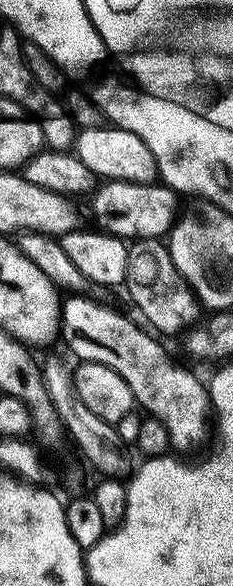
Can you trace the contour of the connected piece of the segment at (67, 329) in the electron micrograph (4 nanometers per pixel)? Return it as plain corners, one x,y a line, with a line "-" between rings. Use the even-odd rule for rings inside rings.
68,296
68,299
63,299
62,342
64,338
65,344
77,354
80,362
97,362
106,364
106,368
114,368
114,372
118,372
118,376
122,376
122,380
130,384
130,392
134,392
137,407
141,411
144,409
145,415
160,418
162,424
166,424
166,430
170,432
170,440
175,449
184,450
187,446
194,445
203,436
207,424
208,427
210,424
210,399
205,383
200,383
190,371
175,366
143,325
135,326
126,315
119,314
118,311
111,310
92,298
84,297
88,296

